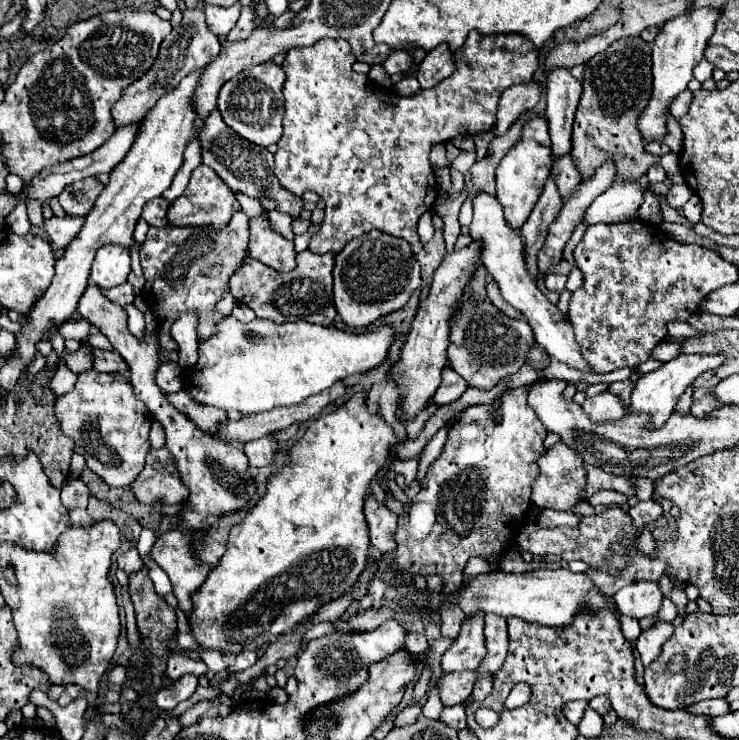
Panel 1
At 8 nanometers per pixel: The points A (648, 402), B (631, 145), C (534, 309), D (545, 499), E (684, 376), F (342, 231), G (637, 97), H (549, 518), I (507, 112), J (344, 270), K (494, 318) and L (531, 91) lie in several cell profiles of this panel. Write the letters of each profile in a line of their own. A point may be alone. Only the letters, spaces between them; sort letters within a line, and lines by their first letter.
A E
B G
C
D
F
H
I L
J
K

